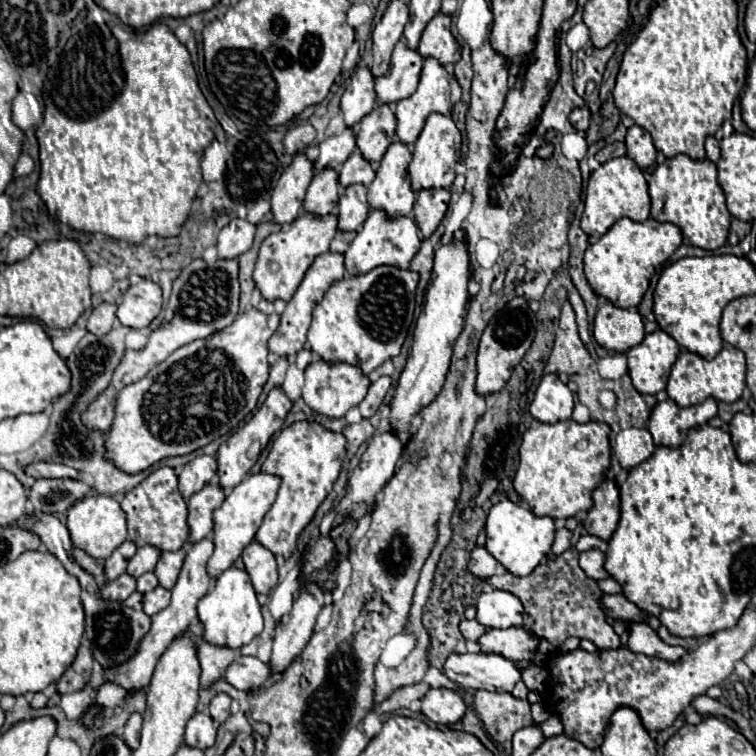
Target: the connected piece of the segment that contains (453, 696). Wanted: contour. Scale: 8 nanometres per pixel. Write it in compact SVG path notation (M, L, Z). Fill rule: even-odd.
M446 687L430 689L422 699L422 713L434 723L452 725L464 717L466 703L456 691Z

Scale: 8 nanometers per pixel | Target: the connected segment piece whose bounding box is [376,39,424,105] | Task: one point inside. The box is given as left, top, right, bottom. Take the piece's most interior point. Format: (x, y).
(399, 82)

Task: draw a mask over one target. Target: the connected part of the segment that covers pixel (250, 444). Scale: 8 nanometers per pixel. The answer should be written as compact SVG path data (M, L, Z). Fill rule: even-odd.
M274 387L274 389L268 393L268 397L266 397L266 401L262 403L262 407L252 415L252 419L250 419L244 427L240 427L232 437L228 437L228 441L224 441L224 443L220 445L220 449L218 449L218 453L216 453L216 461L218 461L218 485L220 485L224 491L236 487L236 485L244 479L244 475L250 471L250 467L258 461L262 449L268 445L270 437L272 437L278 429L282 429L284 419L286 419L286 415L288 415L290 407L292 407L292 401L282 393L280 387Z

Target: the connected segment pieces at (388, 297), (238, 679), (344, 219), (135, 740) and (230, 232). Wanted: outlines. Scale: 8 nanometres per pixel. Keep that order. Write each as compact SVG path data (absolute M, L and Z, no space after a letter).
M384 265L366 275L336 281L314 309L314 319L308 329L310 351L326 363L342 361L370 375L384 361L400 353L414 319L414 291L418 279L420 275L410 269Z
M240 657L228 669L224 679L236 689L250 691L254 687L264 685L272 677L272 669L268 663L262 663L258 657Z
M348 185L338 201L338 229L356 231L368 217L368 201L364 185Z
M134 713L128 721L126 721L126 725L124 725L124 735L122 735L122 739L124 739L124 743L134 751L136 747L138 747L138 743L140 743L140 729L142 729L142 715L140 713Z
M232 219L218 235L218 257L220 259L238 259L252 247L256 225L244 219Z

